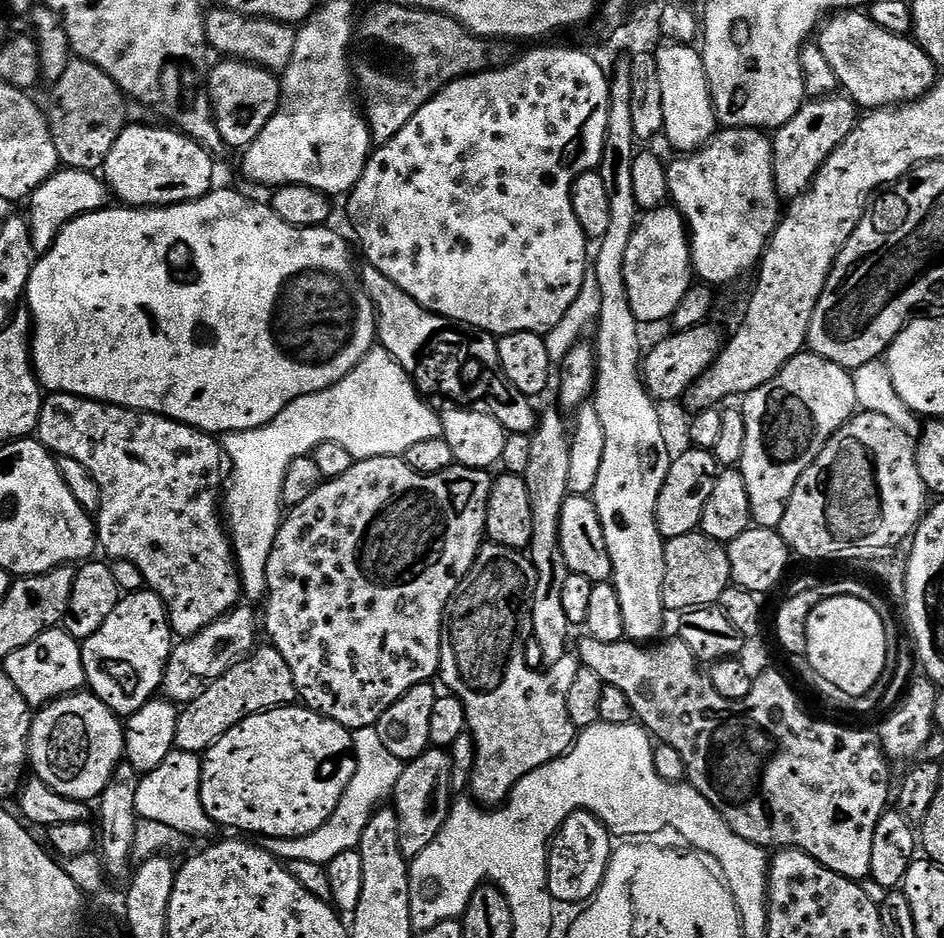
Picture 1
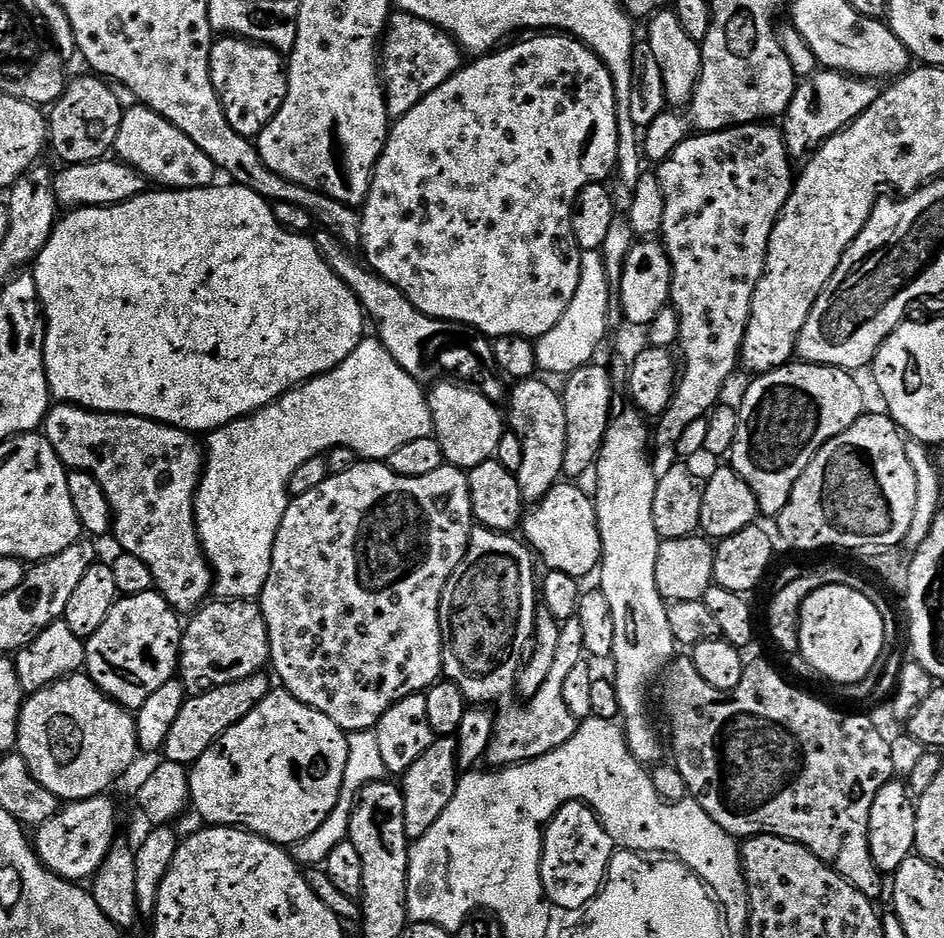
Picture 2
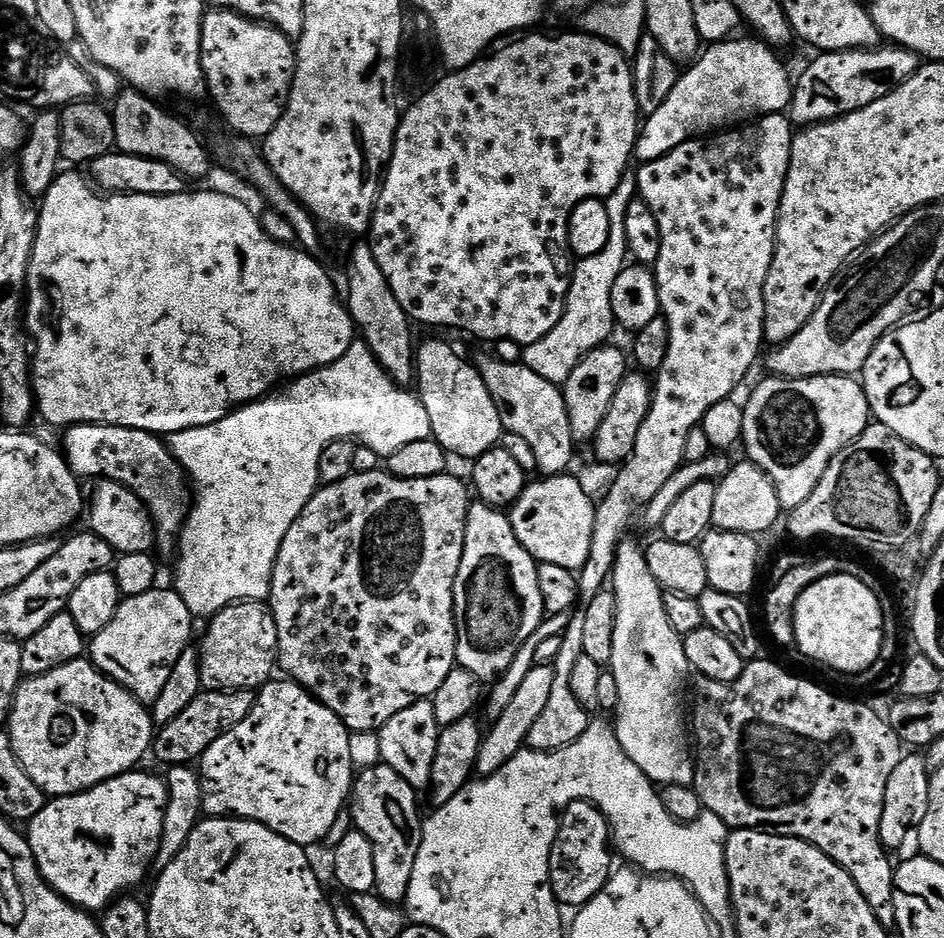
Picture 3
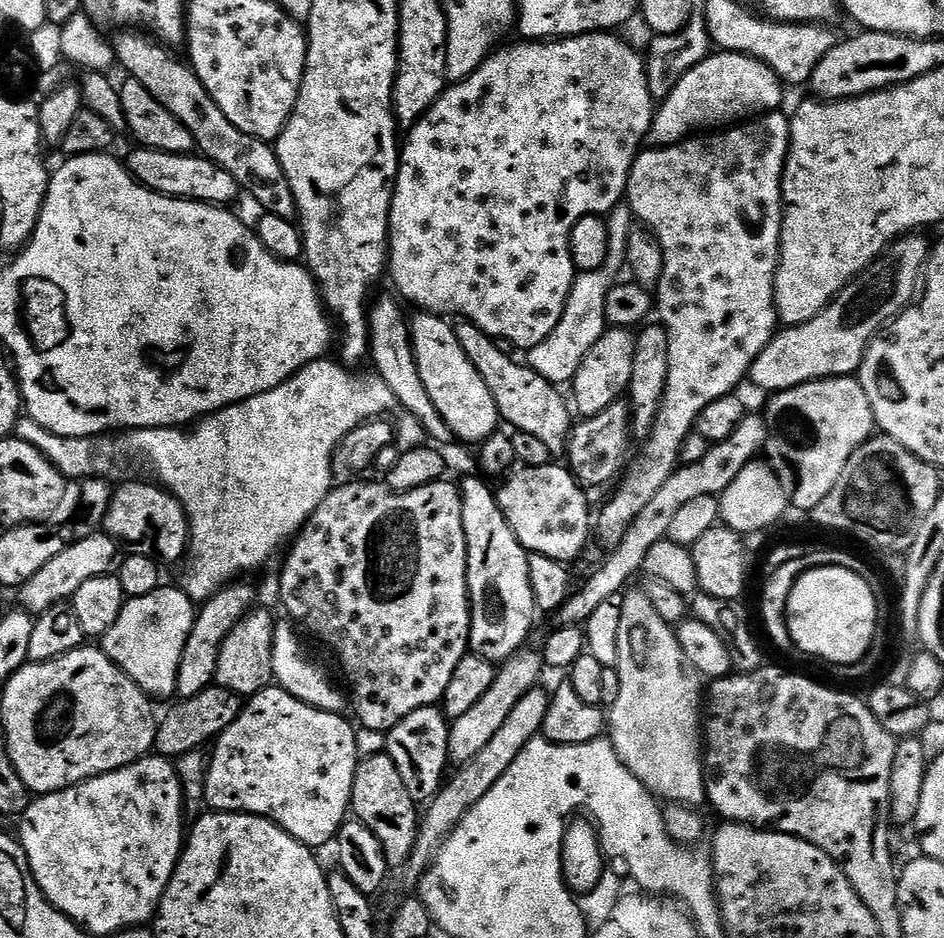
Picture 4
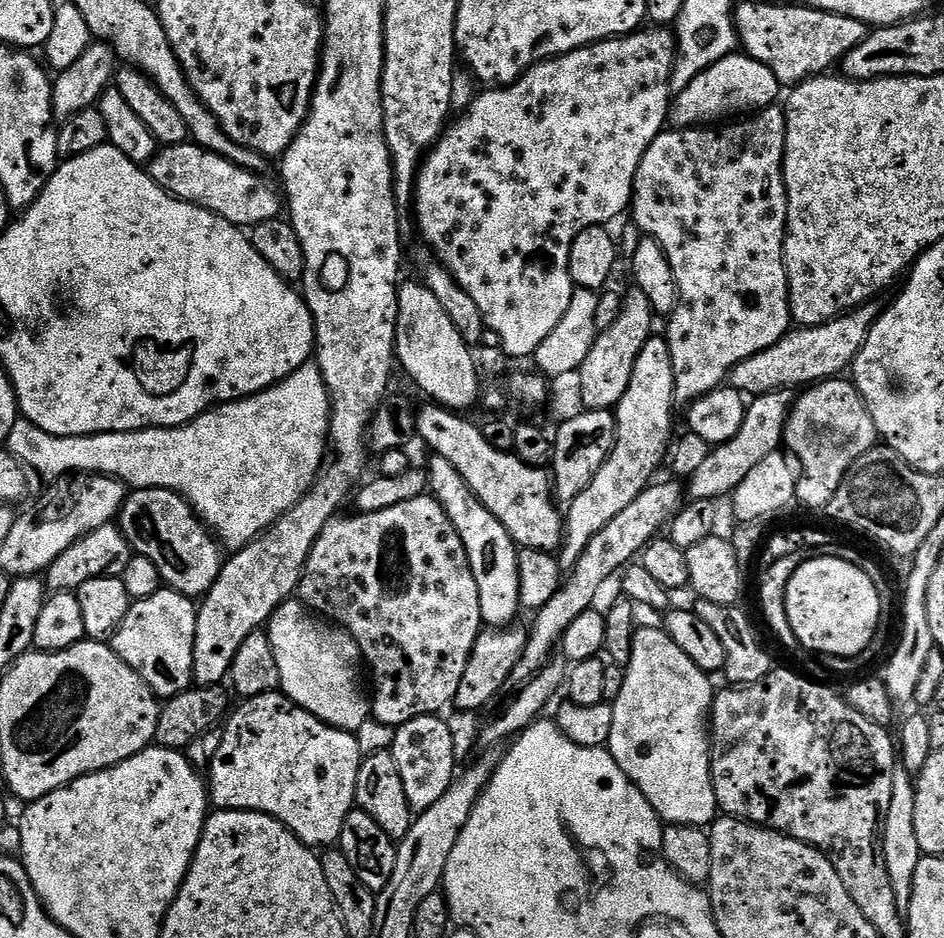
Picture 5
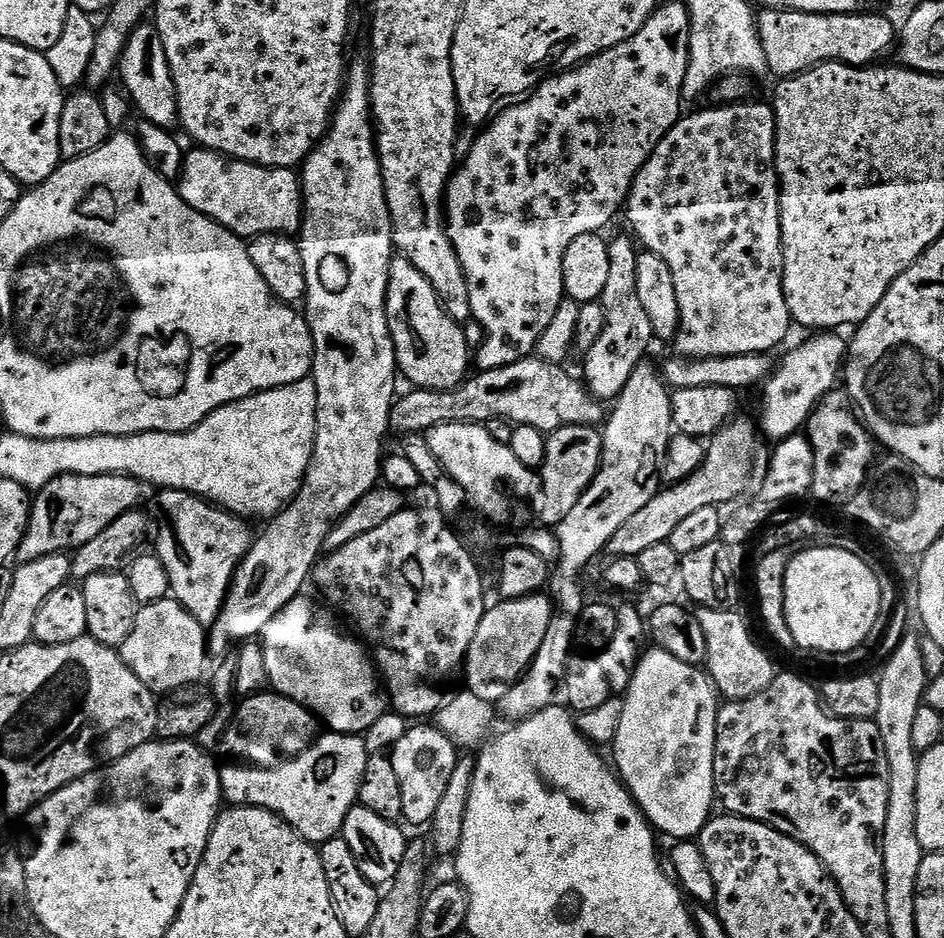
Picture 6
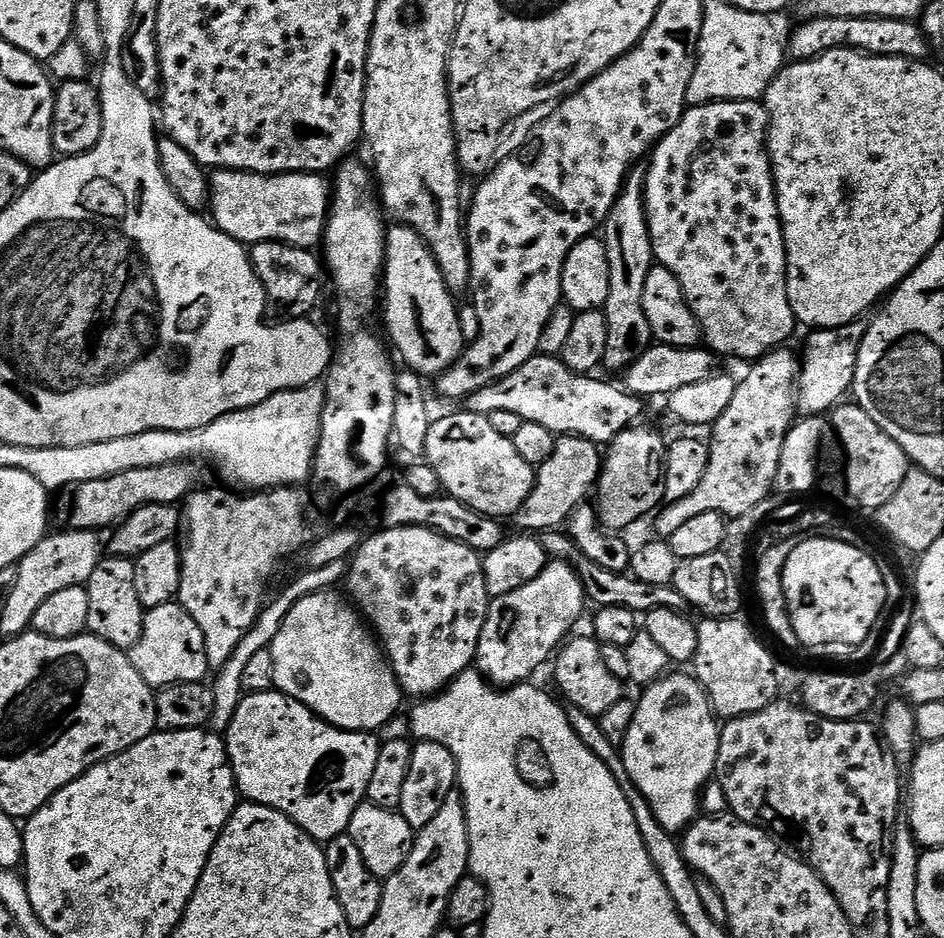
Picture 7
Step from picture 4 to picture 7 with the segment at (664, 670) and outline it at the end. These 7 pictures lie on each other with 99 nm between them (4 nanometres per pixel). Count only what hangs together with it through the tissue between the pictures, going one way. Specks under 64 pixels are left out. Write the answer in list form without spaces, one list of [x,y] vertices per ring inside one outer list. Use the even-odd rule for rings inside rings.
[[[673,671],[641,691],[644,693],[636,700],[634,722],[630,722],[630,730],[626,730],[622,745],[626,770],[629,771],[634,786],[651,804],[652,812],[661,826],[673,834],[683,833],[701,811],[701,789],[713,779],[716,771],[722,727],[721,721],[712,710],[708,695],[695,675],[683,676],[680,672],[683,671]]]

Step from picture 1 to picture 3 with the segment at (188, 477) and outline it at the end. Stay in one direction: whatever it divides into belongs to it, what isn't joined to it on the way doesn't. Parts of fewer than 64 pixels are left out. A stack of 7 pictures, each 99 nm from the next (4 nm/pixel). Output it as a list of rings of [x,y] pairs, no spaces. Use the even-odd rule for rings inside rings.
[[[74,424],[62,436],[63,455],[81,477],[113,480],[126,486],[148,508],[152,516],[154,540],[162,551],[177,547],[178,537],[188,522],[194,503],[190,481],[184,468],[176,461],[172,449],[159,435],[146,430],[105,424]]]

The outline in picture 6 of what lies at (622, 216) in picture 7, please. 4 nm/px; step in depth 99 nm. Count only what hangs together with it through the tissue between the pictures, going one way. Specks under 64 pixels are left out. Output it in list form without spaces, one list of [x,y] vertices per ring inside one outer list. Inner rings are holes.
[[[631,235],[620,236],[609,243],[610,275],[606,281],[606,290],[601,294],[599,303],[606,310],[606,330],[602,330],[602,338],[590,346],[583,357],[584,373],[582,379],[589,392],[601,402],[615,401],[622,394],[626,382],[630,382],[630,374],[645,359],[648,347],[654,344],[650,318],[646,318],[646,310],[638,299],[638,244]]]

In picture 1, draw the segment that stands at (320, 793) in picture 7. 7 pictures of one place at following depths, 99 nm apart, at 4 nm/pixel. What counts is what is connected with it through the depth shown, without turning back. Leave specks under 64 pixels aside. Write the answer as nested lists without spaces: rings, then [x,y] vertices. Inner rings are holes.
[[[303,706],[272,708],[269,712],[256,712],[240,724],[235,724],[226,734],[222,734],[222,738],[218,738],[218,742],[214,742],[214,746],[210,746],[207,752],[203,753],[199,779],[200,797],[206,814],[221,829],[237,828],[240,831],[237,833],[240,834],[253,832],[256,836],[264,836],[263,838],[273,840],[286,838],[289,840],[318,830],[318,826],[322,826],[322,822],[326,822],[326,818],[330,818],[330,814],[334,814],[334,810],[338,806],[346,786],[350,786],[350,778],[355,769],[356,758],[352,754],[352,732],[349,729],[343,728],[338,722],[327,720],[325,716],[320,716],[318,713],[312,712]]]

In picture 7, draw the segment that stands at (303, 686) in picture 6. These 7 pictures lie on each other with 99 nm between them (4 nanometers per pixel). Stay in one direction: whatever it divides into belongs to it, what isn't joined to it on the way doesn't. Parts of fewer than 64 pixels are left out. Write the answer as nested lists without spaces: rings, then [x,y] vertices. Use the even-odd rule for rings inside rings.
[[[332,590],[310,593],[286,615],[271,644],[274,688],[275,691],[285,692],[290,698],[302,702],[327,724],[344,728],[347,732],[375,733],[380,730],[376,728],[395,718],[400,703],[405,703],[406,697],[392,669],[392,663],[385,656],[375,635],[366,627],[359,611],[343,595],[335,596],[334,593],[336,592]]]

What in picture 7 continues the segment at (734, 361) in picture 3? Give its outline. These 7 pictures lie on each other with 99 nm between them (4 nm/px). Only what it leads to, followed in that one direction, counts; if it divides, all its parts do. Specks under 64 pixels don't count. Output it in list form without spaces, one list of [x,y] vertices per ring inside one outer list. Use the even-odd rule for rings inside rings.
[[[719,100],[716,104],[698,104],[689,107],[685,111],[684,117],[660,139],[659,144],[656,145],[654,151],[651,153],[651,160],[652,165],[647,165],[646,175],[644,177],[644,213],[648,215],[648,229],[650,230],[650,238],[652,239],[652,254],[655,263],[661,264],[666,270],[670,270],[670,274],[674,274],[674,278],[682,286],[686,302],[700,324],[703,343],[711,348],[717,357],[745,356],[748,362],[755,362],[761,356],[767,356],[769,352],[787,345],[789,343],[787,340],[791,338],[792,331],[798,328],[798,321],[794,310],[790,306],[790,298],[788,297],[788,259],[786,258],[786,246],[784,245],[784,228],[780,224],[780,211],[776,205],[776,181],[772,179],[772,164],[768,160],[768,112],[764,109],[763,103],[760,100]]]

